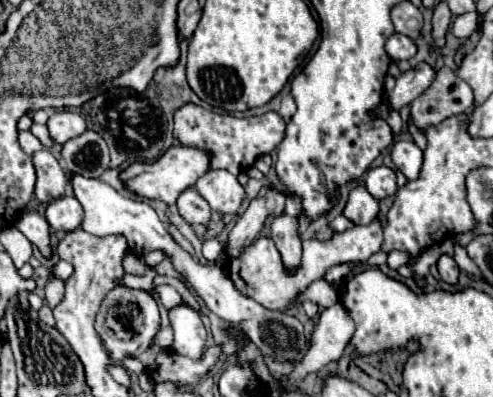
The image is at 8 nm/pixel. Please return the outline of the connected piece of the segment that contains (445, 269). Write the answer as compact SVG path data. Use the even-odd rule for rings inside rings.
M440 255L440 259L438 259L438 271L440 271L440 277L446 281L446 283L456 283L456 279L458 279L458 273L460 273L460 269L458 269L458 265L456 265L456 261L450 257L450 255Z

